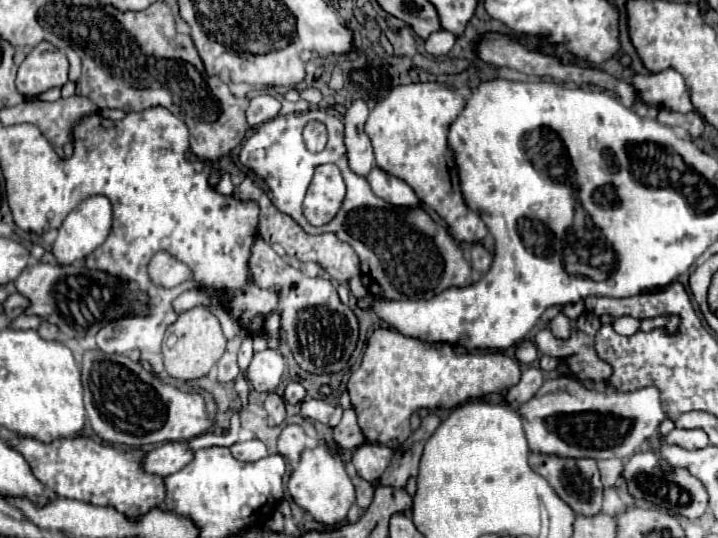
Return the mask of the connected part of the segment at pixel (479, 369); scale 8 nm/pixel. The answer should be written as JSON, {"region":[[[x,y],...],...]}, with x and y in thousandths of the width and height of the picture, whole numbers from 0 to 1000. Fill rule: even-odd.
{"region":[[[524,610],[513,628],[513,643],[504,662],[504,677],[496,691],[485,703],[485,729],[490,740],[490,755],[499,770],[499,788],[513,822],[535,825],[552,836],[574,803],[571,796],[571,770],[599,755],[599,758],[635,758],[646,747],[666,743],[682,729],[699,729],[716,717],[724,706],[724,680],[713,665],[696,654],[649,654],[641,658],[635,643],[621,636],[591,636],[582,628],[568,628],[549,610]]]}

